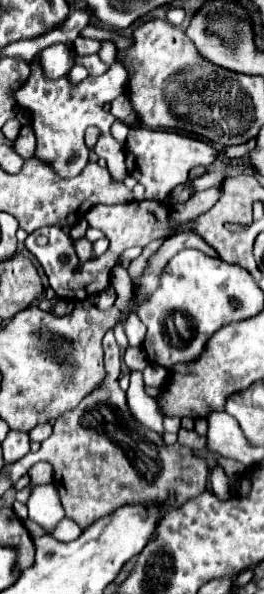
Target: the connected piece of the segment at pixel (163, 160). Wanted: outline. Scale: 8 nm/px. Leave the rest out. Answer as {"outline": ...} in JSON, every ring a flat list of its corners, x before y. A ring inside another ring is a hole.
{"outline":[[143,125,137,129,129,129,125,141,127,171,137,183,145,187,145,199,155,199,155,201,165,201,167,193,175,185,187,181,187,175,193,167,211,165,217,159,217,155,219,151,201,139,179,135,167,129,149,129]]}

